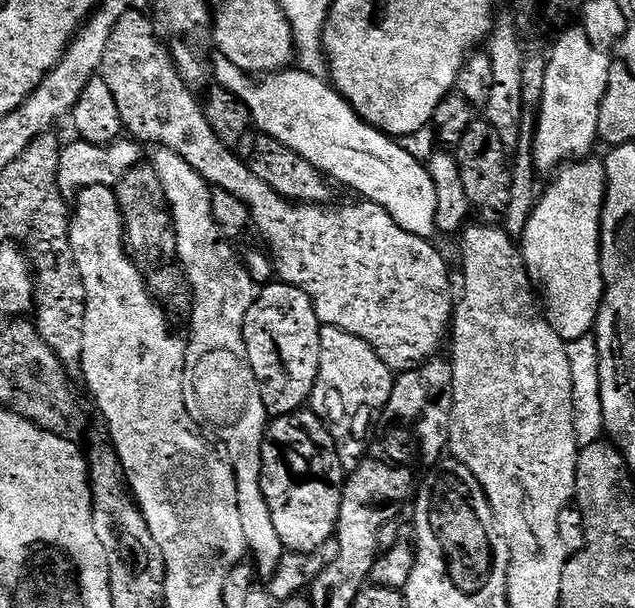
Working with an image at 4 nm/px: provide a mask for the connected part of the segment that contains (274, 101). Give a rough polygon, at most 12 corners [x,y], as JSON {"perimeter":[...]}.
{"perimeter":[[221,58],[217,87],[259,133],[335,185],[433,237],[429,167],[301,70],[251,78]]}

